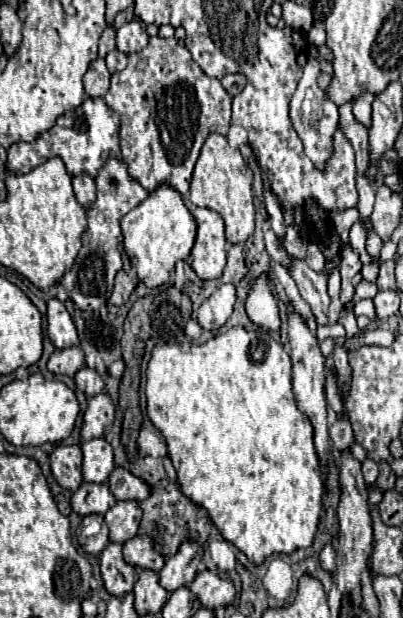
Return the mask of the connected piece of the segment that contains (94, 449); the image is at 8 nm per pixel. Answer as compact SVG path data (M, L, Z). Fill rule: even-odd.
M91 439L81 445L83 451L83 481L85 483L105 483L113 465L113 449L105 439Z

